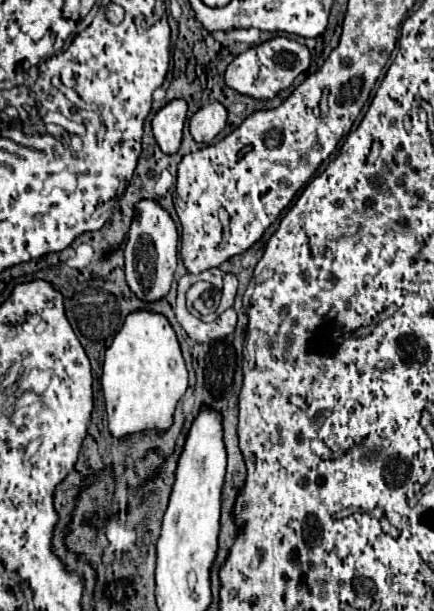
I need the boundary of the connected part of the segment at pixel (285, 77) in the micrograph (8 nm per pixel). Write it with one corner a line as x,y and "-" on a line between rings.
278,35
278,37
272,37
270,41
264,41
240,53
226,67
226,85
242,95
250,95
256,99
272,99
278,91
286,89
302,71
306,71
308,65
310,65
308,47
294,39

